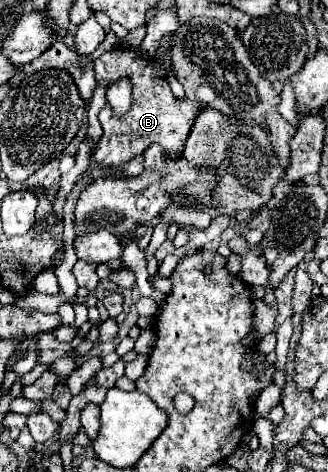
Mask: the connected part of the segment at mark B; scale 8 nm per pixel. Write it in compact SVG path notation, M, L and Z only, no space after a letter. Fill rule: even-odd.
M122 45L106 51L102 57L94 61L94 71L98 81L116 81L122 75L130 75L132 79L132 97L134 105L128 111L124 119L116 119L108 107L104 107L98 115L104 135L100 143L92 151L92 159L106 165L106 167L120 167L122 163L130 161L132 157L140 155L142 149L146 149L150 143L160 143L172 159L182 153L184 141L192 129L192 123L196 119L196 113L202 109L200 103L192 103L188 99L174 99L168 87L166 79L166 69L154 61L154 59L144 59L138 55L132 54L132 49L124 49Z

